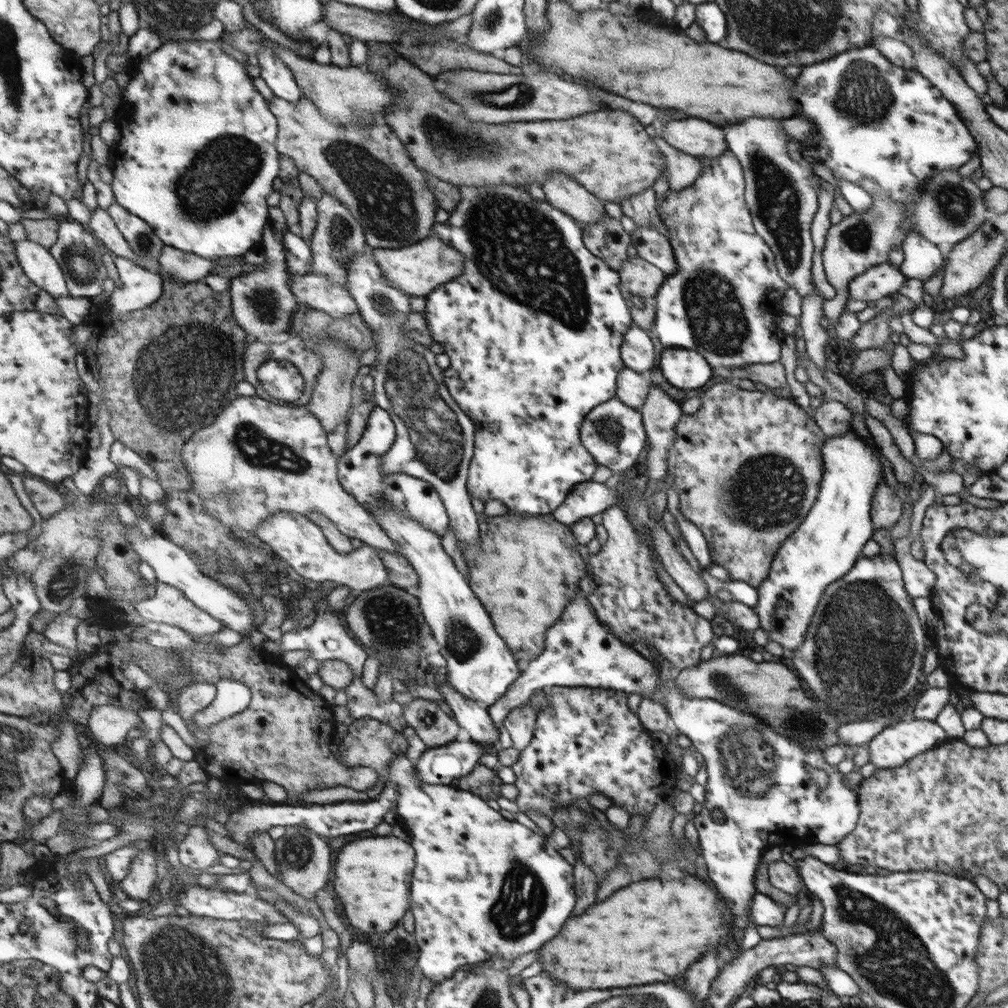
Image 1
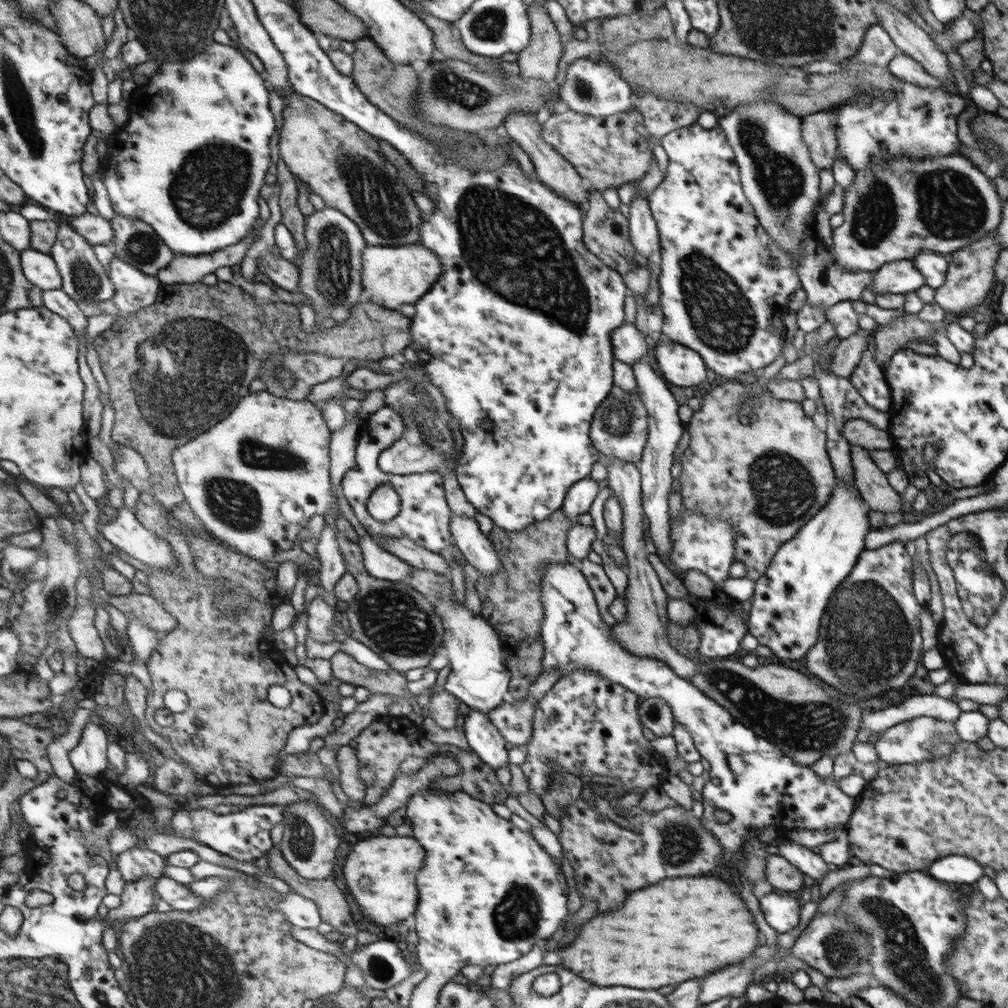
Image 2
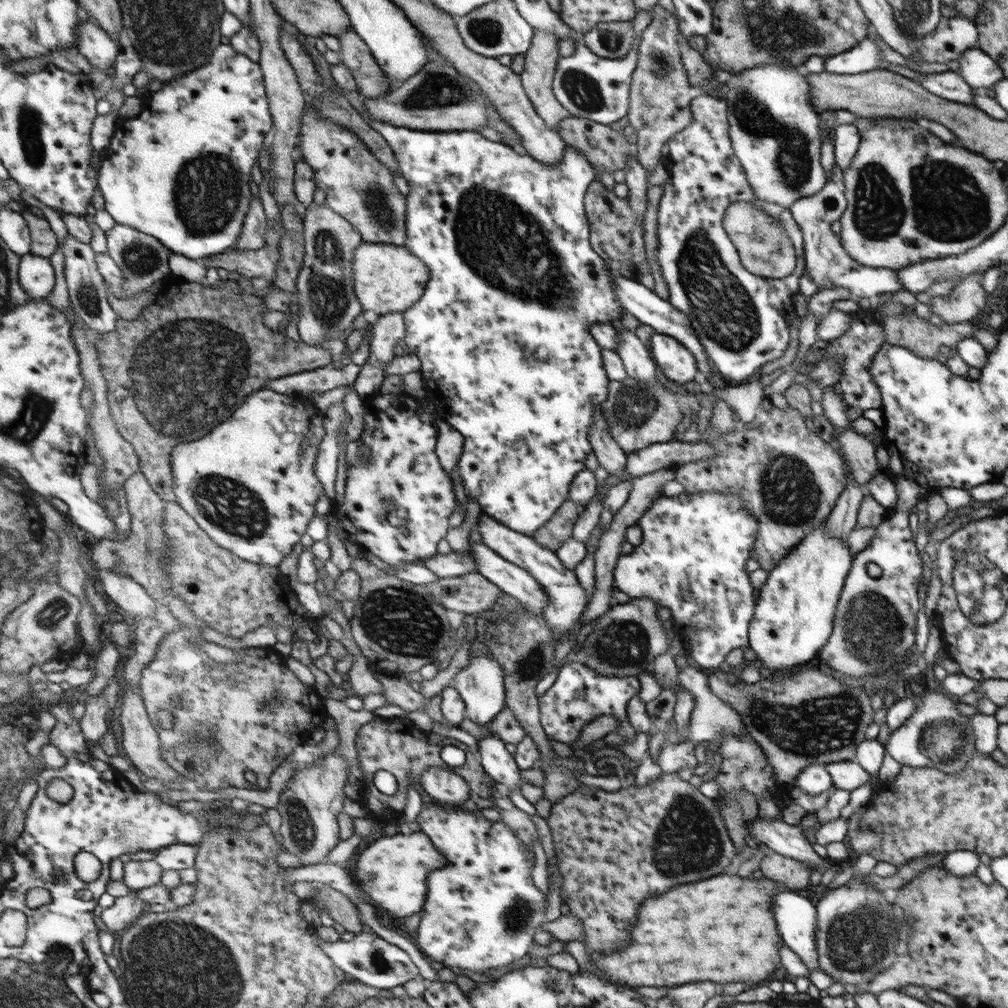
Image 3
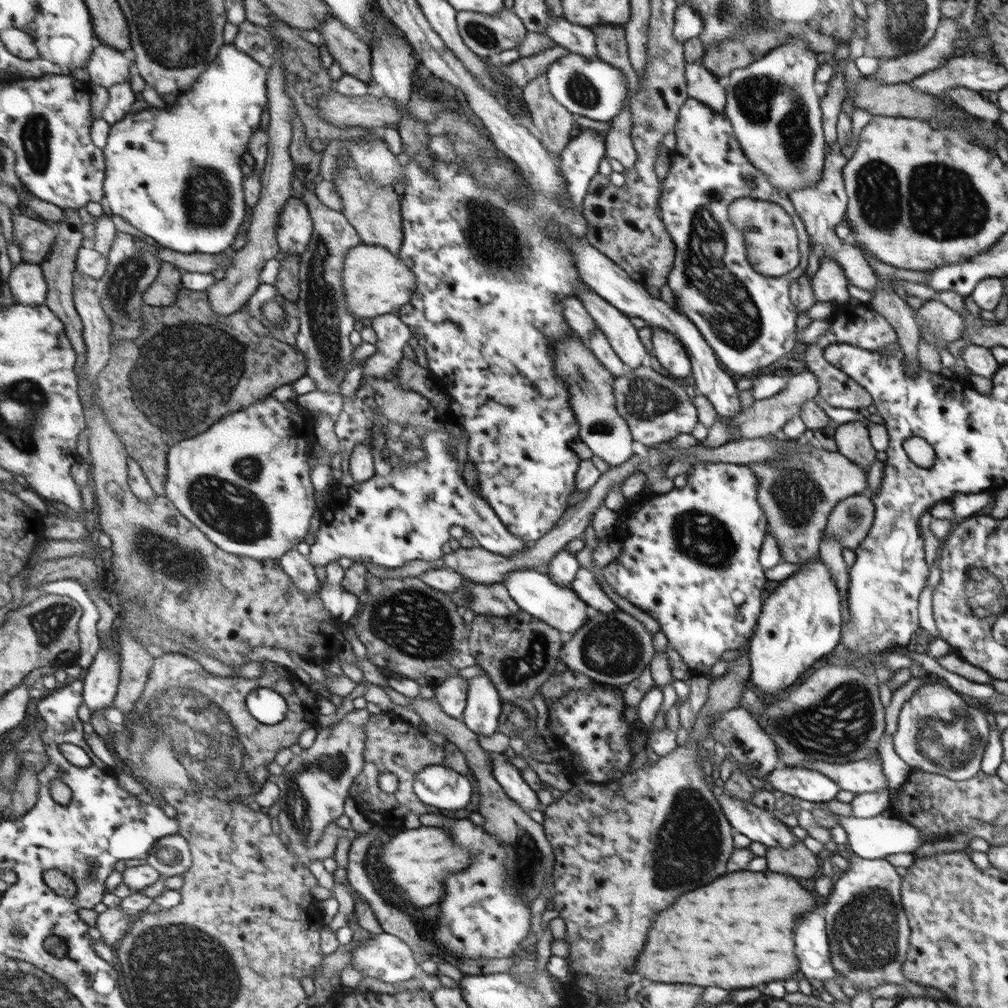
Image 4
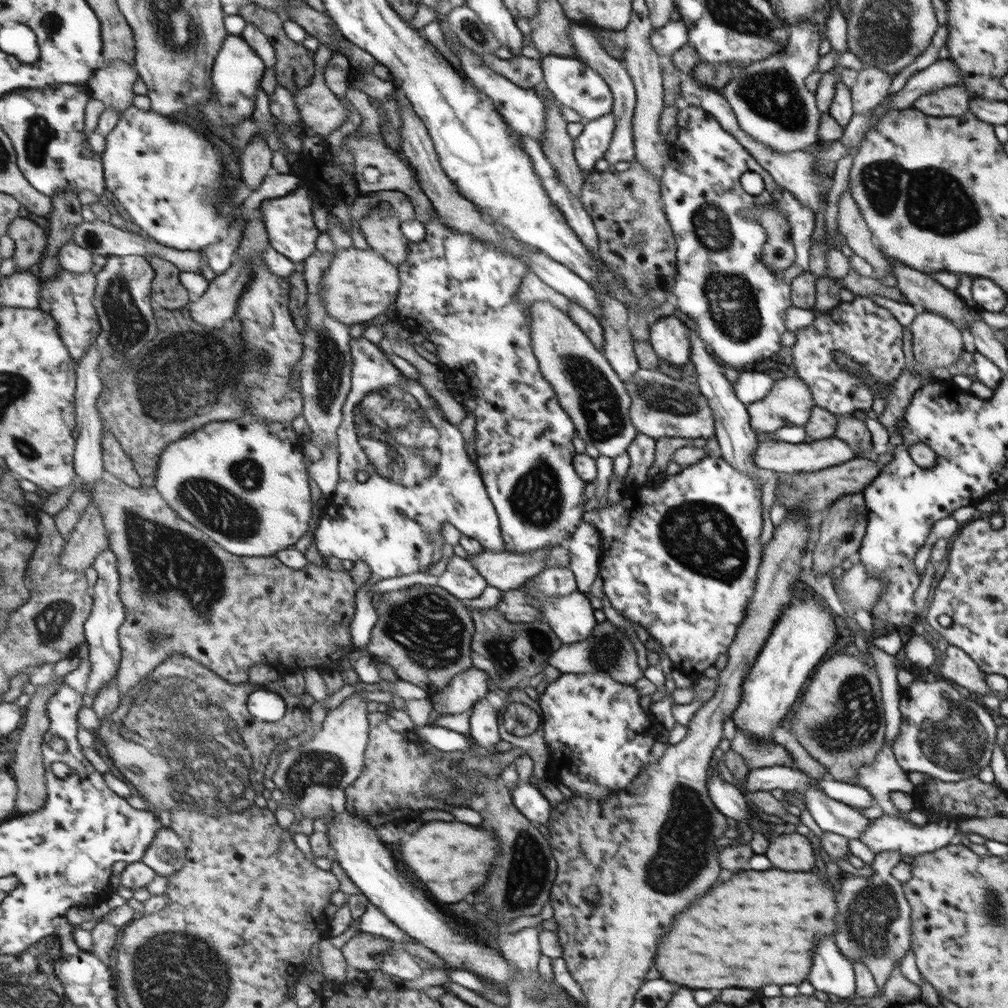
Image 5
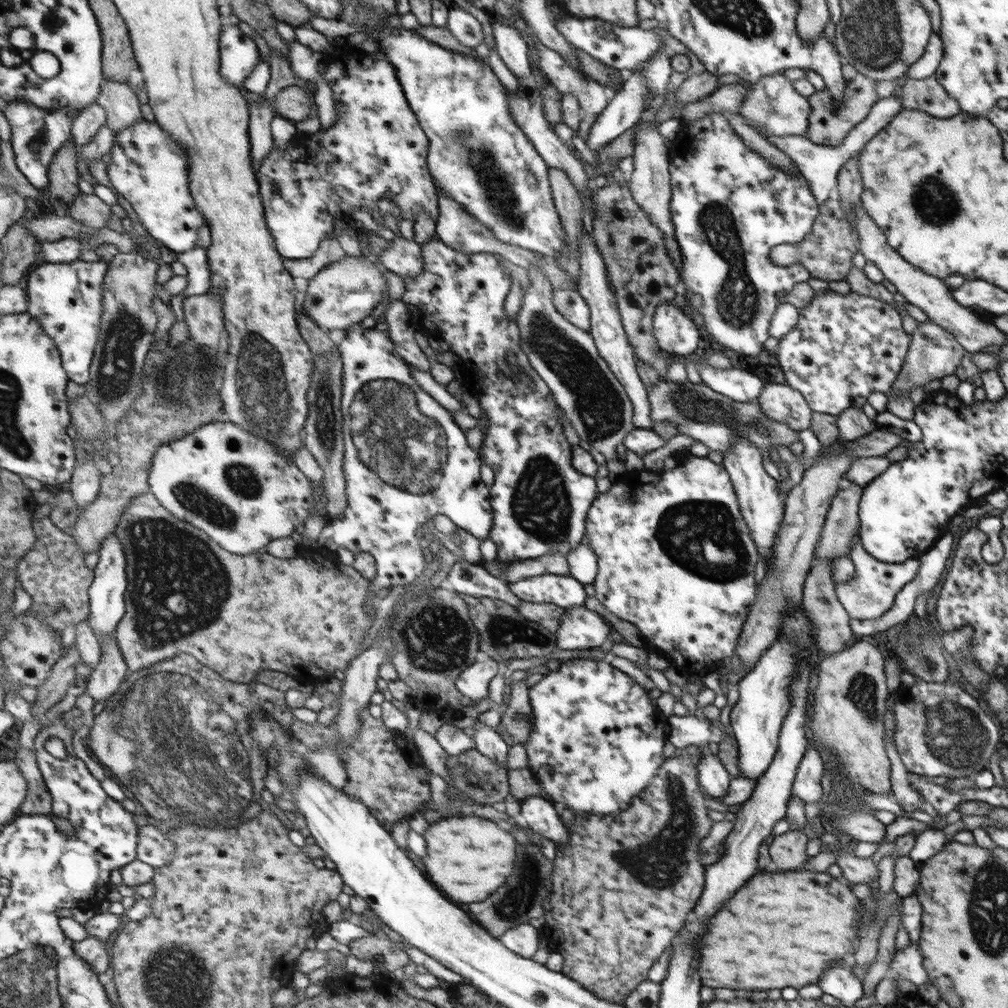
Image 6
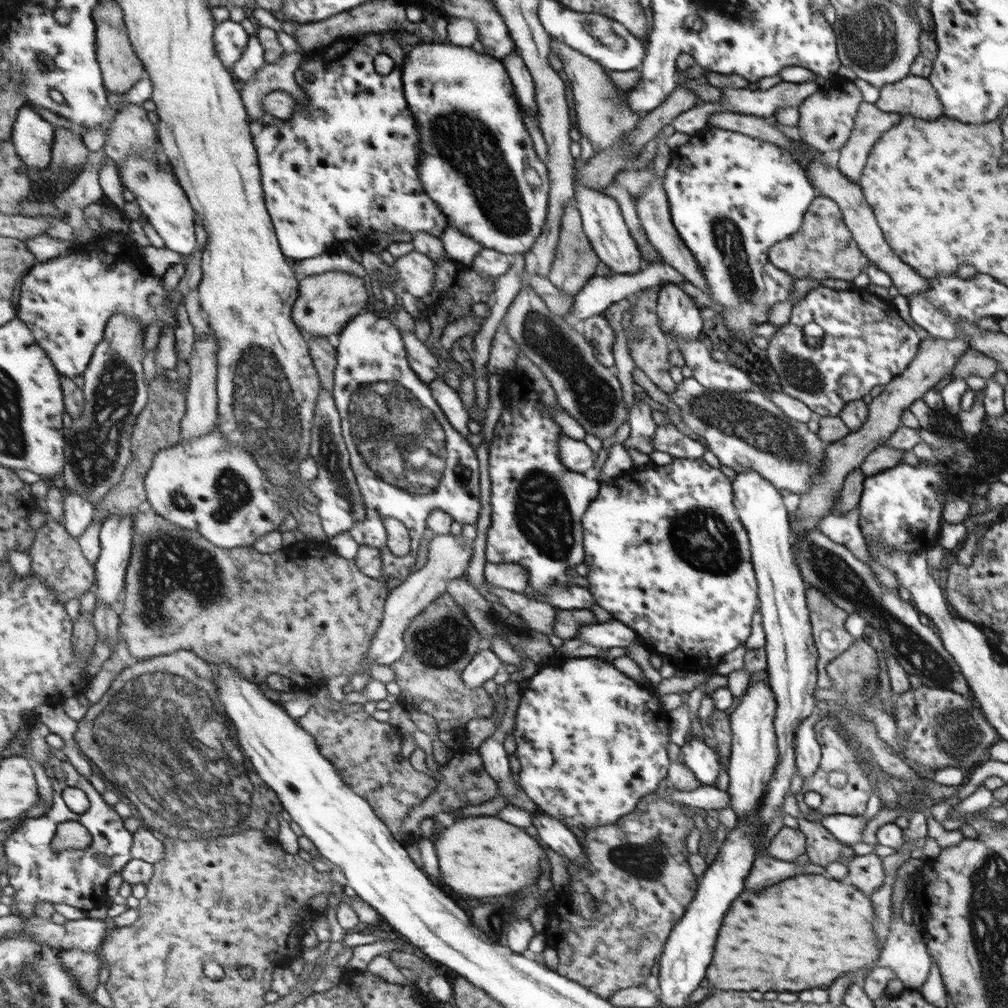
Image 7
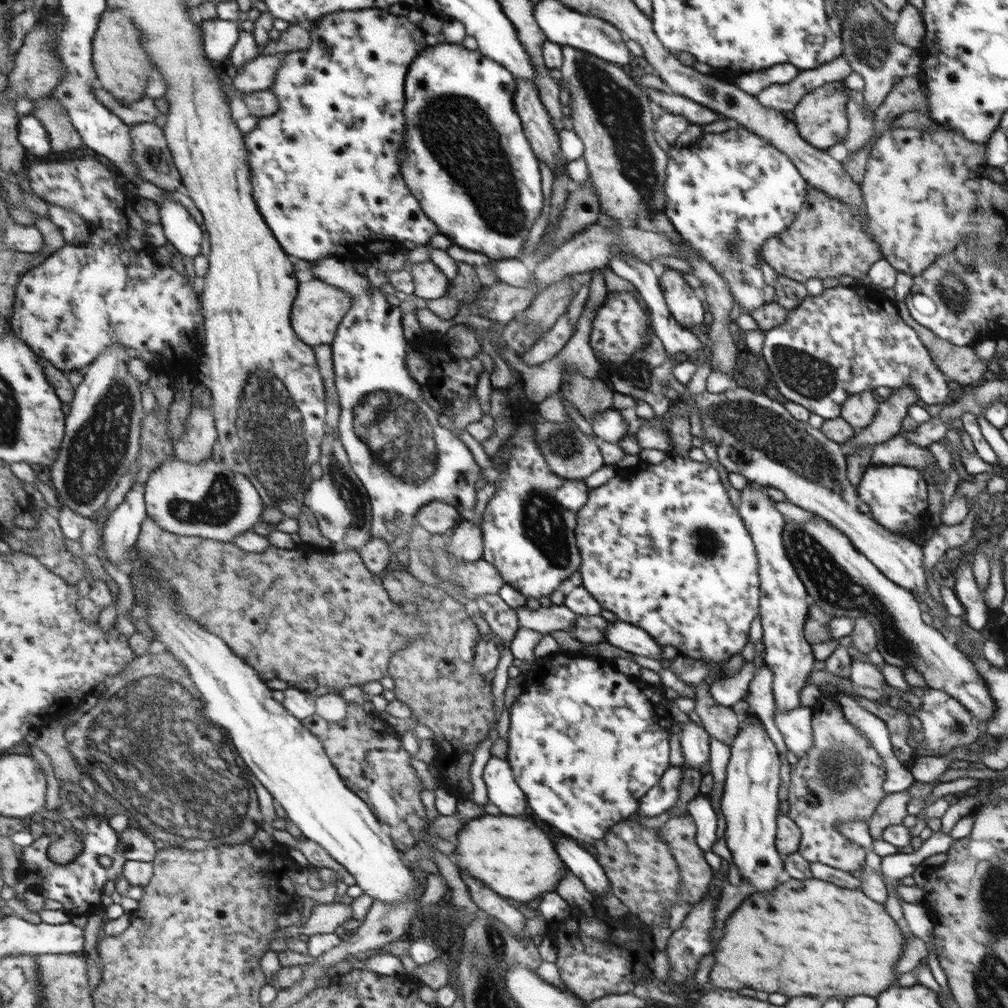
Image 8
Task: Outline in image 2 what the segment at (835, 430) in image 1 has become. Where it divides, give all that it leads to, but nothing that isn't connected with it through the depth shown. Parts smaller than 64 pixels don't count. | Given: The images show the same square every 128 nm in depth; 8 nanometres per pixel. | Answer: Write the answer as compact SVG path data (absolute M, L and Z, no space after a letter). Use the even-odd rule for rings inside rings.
M856 417L844 421L842 436L848 440L850 446L862 446L868 451L872 449L889 450L892 447L890 434L876 428L874 424L870 424L863 418Z

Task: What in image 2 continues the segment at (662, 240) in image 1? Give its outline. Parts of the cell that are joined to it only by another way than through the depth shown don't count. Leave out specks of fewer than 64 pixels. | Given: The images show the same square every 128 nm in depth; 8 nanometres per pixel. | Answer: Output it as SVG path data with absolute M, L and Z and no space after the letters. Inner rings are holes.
M635 199L630 206L629 238L634 249L647 261L660 262L661 245L657 223L654 221L647 200Z

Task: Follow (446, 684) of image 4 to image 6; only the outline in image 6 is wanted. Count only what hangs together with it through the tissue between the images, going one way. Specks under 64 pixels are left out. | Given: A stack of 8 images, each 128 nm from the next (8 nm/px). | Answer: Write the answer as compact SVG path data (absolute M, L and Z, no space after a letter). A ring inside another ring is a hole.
M491 657L488 660L476 661L456 678L455 688L466 699L474 702L489 696L490 682L496 677L498 663Z

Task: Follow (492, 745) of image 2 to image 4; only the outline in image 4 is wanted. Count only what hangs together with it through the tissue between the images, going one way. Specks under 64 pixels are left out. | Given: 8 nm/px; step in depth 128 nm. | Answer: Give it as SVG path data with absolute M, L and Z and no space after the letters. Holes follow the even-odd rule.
M494 754L494 759L489 760L492 774L496 778L496 782L505 790L505 793L525 811L544 810L537 796L537 789L533 789L531 785L523 778L518 768L504 760L504 754Z

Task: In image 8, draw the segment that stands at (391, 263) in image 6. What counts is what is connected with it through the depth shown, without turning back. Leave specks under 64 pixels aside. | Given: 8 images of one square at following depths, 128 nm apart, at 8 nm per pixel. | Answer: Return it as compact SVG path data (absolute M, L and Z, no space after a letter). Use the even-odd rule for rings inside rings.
M431 261L414 263L411 276L415 296L436 303L447 293L449 282L447 276Z

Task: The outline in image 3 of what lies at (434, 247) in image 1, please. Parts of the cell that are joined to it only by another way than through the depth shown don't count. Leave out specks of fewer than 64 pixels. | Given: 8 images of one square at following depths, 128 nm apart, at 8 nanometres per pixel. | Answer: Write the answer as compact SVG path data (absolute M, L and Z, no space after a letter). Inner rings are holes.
M364 242L355 253L354 261L355 292L359 298L363 310L372 310L377 315L388 314L389 312L405 312L423 296L424 288L431 280L431 268L418 257L402 246L388 245L383 243Z

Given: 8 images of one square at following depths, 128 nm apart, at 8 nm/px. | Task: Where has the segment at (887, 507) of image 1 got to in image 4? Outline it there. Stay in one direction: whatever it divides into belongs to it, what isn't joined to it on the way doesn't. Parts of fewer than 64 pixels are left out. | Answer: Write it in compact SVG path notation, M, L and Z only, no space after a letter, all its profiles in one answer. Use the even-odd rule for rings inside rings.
M850 421L838 426L835 430L835 441L838 452L870 470L870 464L876 460L877 450L872 445L869 430L858 421Z

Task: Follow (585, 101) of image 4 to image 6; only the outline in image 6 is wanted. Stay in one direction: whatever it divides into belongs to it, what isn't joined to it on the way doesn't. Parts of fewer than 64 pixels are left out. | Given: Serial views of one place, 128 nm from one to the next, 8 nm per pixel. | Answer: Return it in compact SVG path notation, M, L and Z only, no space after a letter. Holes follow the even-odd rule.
M535 34L533 39L540 56L540 69L548 78L548 82L560 92L561 96L564 94L576 96L581 110L581 123L577 135L586 142L590 127L608 104L606 92L604 92L605 86L594 79L588 79L576 67L568 65L555 50L544 46Z

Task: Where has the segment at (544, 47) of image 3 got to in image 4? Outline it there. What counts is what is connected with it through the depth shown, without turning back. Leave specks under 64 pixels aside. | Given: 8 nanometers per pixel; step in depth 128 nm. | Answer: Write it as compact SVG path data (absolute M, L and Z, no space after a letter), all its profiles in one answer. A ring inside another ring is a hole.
M545 74L534 77L523 88L523 100L529 110L531 128L542 146L560 158L572 138L570 130L576 123L574 115L554 98L548 85Z

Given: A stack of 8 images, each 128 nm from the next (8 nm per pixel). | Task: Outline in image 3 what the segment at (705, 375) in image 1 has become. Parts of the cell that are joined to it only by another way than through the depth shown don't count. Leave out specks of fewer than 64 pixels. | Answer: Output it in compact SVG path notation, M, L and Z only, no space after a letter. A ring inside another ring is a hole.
M659 333L651 337L651 342L651 358L668 379L684 384L696 378L699 366L695 354L687 350L686 346L666 334Z

